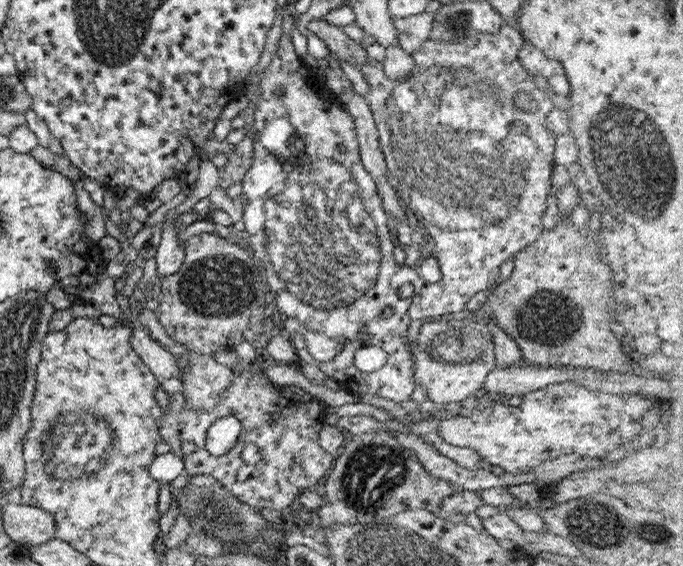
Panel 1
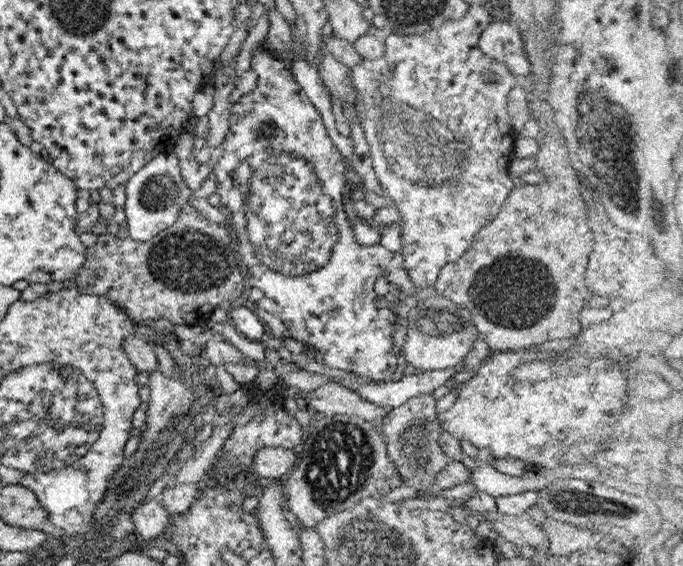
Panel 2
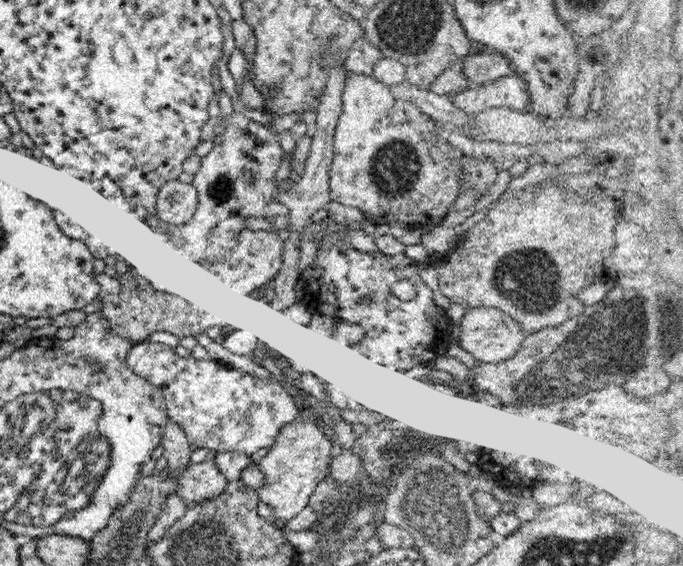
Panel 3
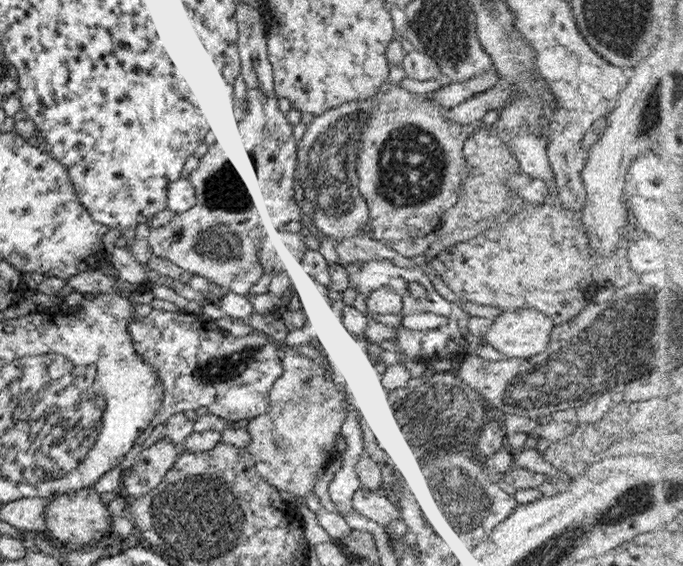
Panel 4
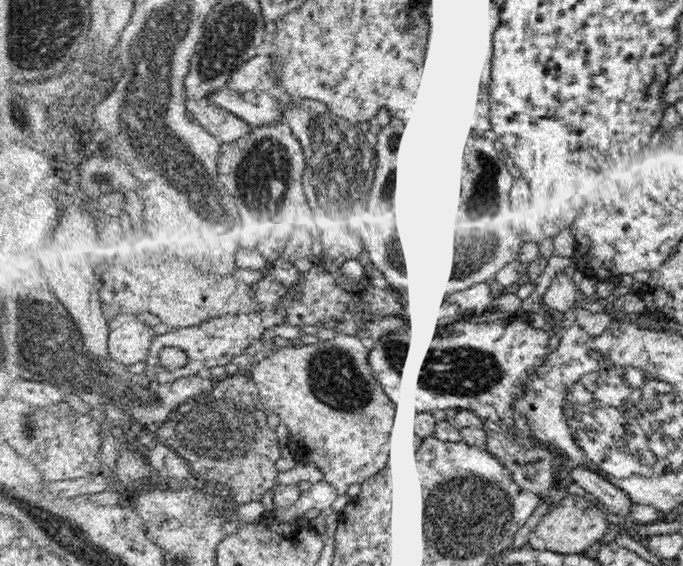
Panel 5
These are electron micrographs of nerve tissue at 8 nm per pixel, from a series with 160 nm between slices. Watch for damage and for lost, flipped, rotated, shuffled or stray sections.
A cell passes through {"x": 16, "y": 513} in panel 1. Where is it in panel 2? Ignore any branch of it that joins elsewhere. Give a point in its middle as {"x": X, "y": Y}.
{"x": 17, "y": 506}

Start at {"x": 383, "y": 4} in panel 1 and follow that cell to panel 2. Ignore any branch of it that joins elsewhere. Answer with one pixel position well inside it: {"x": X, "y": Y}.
{"x": 345, "y": 15}

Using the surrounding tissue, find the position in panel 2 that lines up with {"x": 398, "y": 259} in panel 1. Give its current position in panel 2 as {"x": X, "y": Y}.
{"x": 362, "y": 233}

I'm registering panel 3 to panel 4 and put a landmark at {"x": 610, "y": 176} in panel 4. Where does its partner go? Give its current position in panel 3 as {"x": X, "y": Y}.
{"x": 595, "y": 170}

